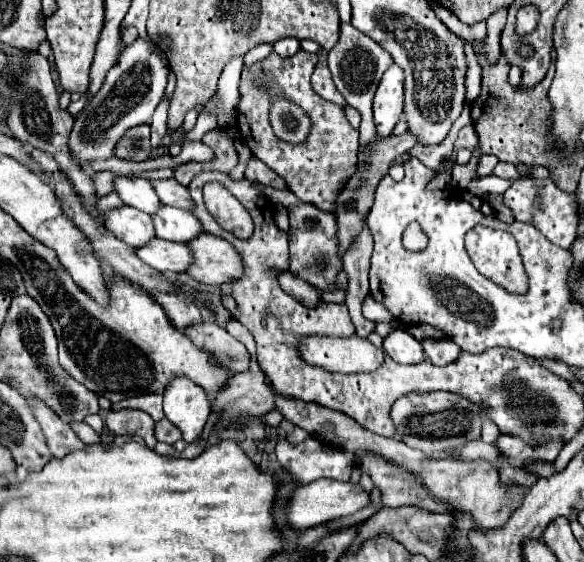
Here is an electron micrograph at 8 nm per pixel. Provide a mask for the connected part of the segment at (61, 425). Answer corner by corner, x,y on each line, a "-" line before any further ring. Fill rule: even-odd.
31,398
27,402
35,410
35,418
39,420
43,434
47,438
47,446
55,458
63,458
73,450
85,448
85,444
79,440
79,436
73,432
73,428
67,426
65,422
61,422
61,418
57,414
53,414
53,410
49,410
47,406
43,406
41,402
35,402

